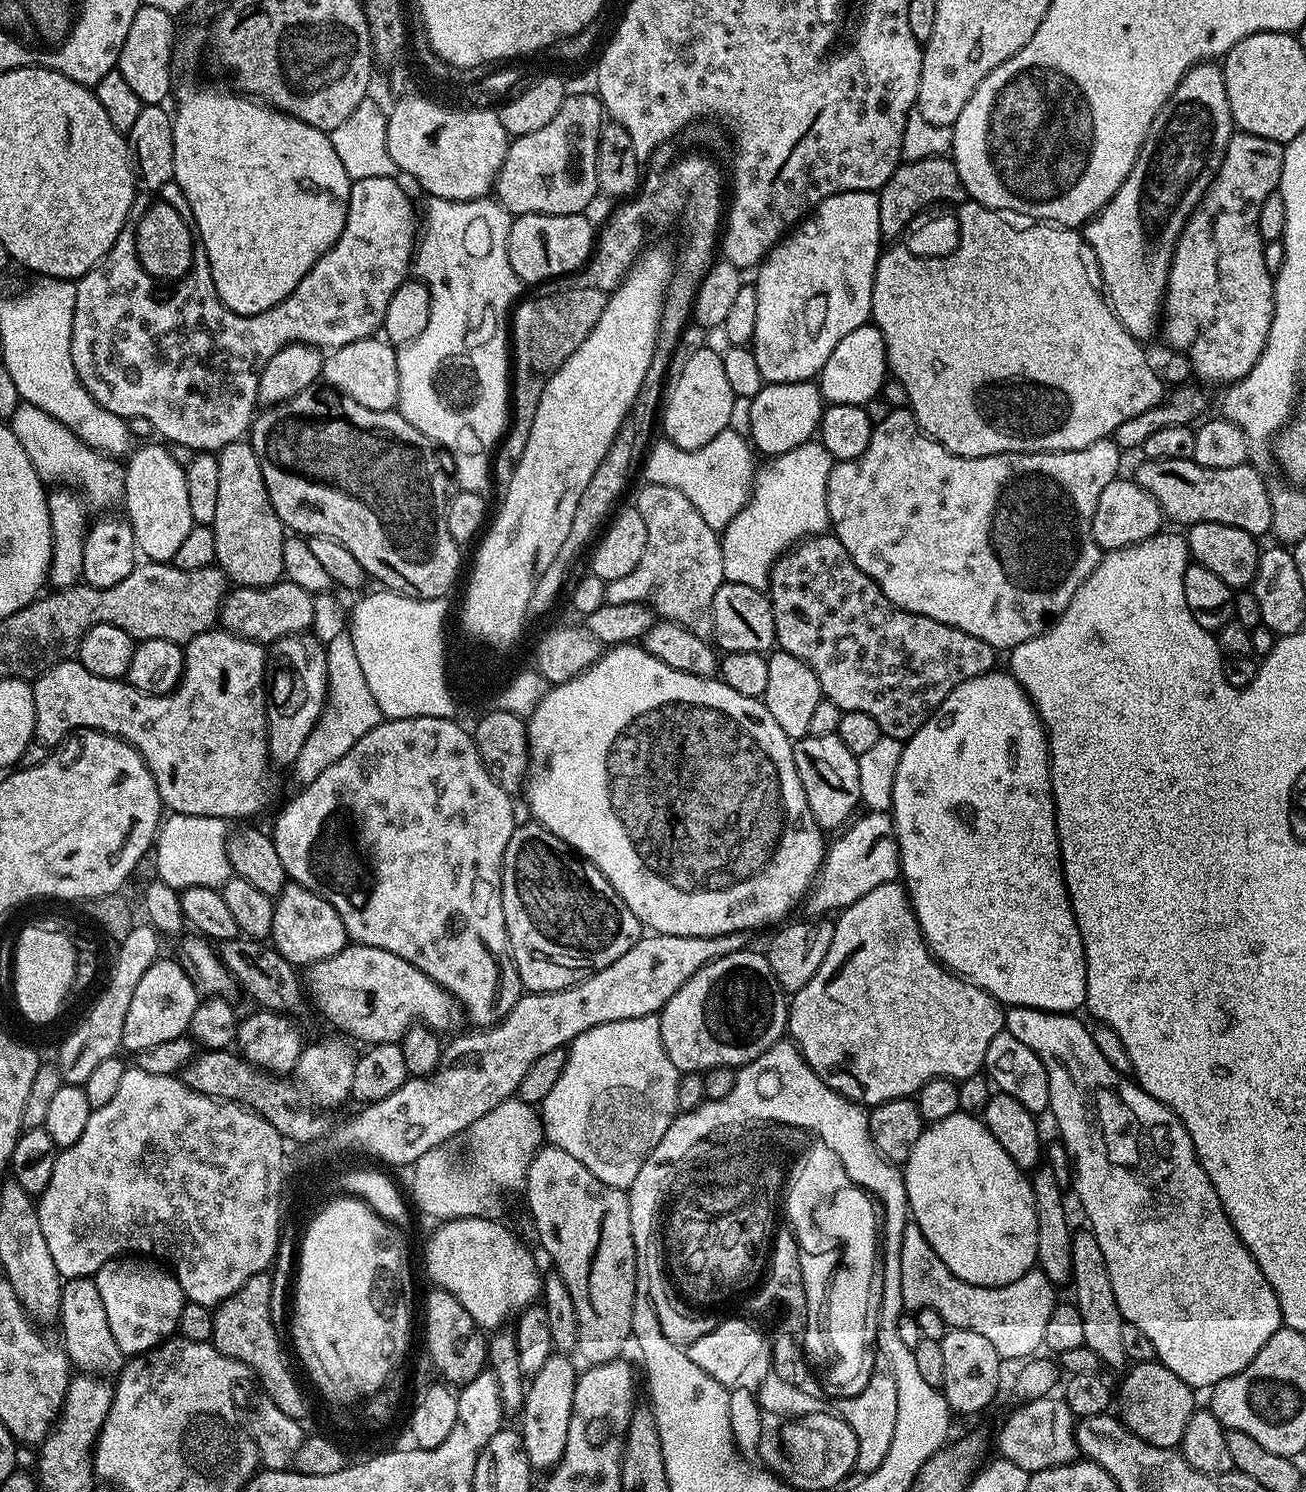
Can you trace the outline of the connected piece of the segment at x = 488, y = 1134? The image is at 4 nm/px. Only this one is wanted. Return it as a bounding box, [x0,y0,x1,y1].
[410,1098,546,1222]

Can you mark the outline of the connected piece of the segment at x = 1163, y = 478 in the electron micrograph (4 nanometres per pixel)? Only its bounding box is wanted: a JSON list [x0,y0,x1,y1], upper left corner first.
[1134,460,1272,538]

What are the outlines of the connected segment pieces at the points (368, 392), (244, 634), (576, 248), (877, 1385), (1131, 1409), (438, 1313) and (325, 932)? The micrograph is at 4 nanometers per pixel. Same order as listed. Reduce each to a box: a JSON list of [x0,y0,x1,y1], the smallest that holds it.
[[323,336,398,412],[218,578,314,645],[508,214,594,285],[835,1355,898,1475],[1118,1360,1198,1448],[424,1290,488,1386],[270,882,350,966]]

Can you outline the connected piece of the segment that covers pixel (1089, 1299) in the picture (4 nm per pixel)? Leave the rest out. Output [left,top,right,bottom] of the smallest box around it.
[1070,1230,1128,1368]

